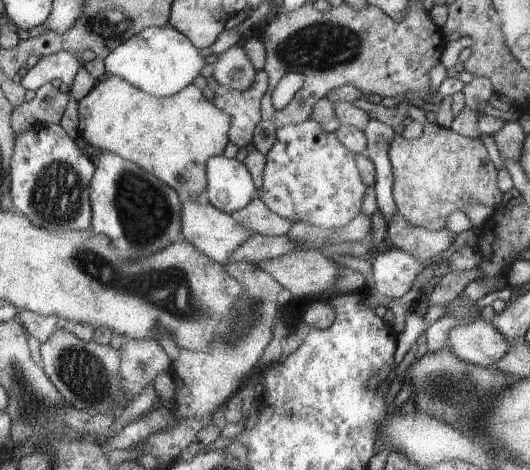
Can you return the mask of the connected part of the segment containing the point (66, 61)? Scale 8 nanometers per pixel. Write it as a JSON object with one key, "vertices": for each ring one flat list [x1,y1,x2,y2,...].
{"vertices":[[56,52,52,56,44,56,40,58,30,70,22,72,20,78,20,86,24,90,38,90,42,84,52,82,56,78,60,78,60,82,64,84,72,84,76,72,80,70,80,62,76,60,74,52]]}

